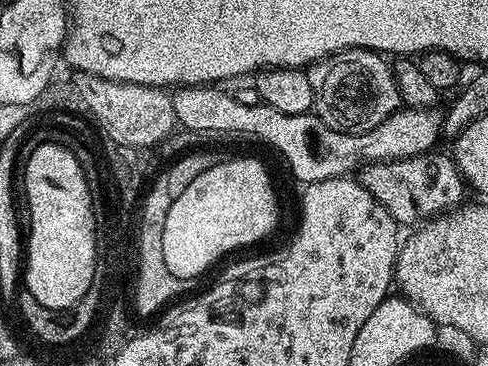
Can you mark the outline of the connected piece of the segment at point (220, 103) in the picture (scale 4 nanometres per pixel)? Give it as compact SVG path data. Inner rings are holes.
M187 85L178 88L176 92L172 94L173 110L175 111L175 115L177 116L177 125L180 126L181 129L190 129L191 131L197 132L209 132L212 134L215 131L221 131L227 133L228 135L234 135L234 133L246 133L246 135L249 137L258 137L259 140L266 141L266 143L269 144L275 152L281 153L282 159L285 160L287 164L289 164L290 171L293 172L299 180L301 180L301 183L322 181L323 179L335 179L336 177L348 177L350 175L356 174L362 167L373 165L377 161L398 161L399 159L407 159L408 157L418 157L419 155L430 152L430 150L432 150L434 146L436 146L433 144L435 144L437 140L441 141L443 137L443 117L436 108L410 109L408 107L402 107L398 109L396 113L391 114L387 119L385 119L383 123L379 123L379 127L371 127L371 131L367 131L366 133L340 133L339 131L335 131L331 127L327 127L327 123L323 123L321 121L321 118L317 116L316 112L310 111L304 113L303 115L283 115L283 111L275 111L275 107L271 107L270 105L259 104L257 106L247 107L246 104L237 103L233 98L232 92L226 91L226 93L224 93L224 91L221 89L224 88L206 87L203 85Z

